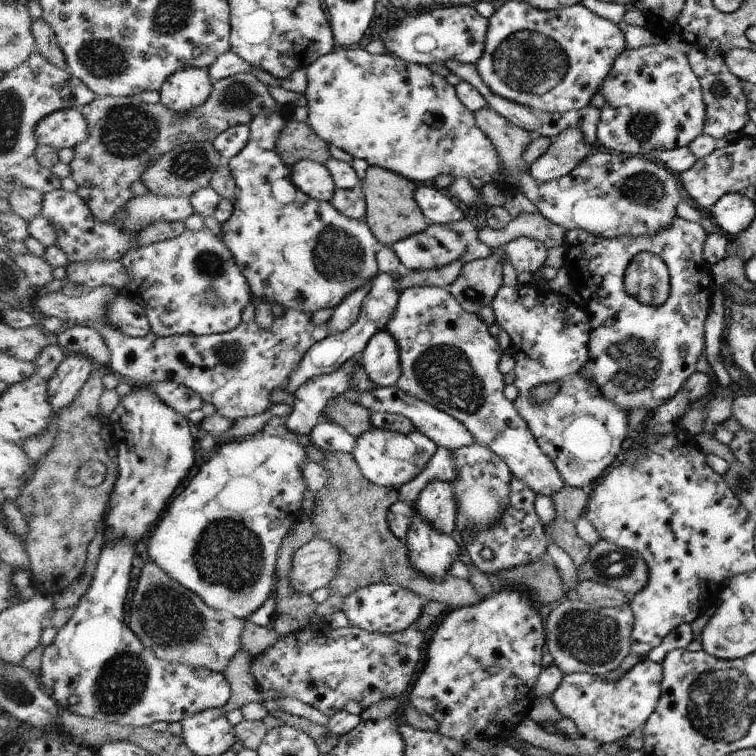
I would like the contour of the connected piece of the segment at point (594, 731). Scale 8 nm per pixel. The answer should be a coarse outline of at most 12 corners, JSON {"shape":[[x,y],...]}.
{"shape":[[662,664],[565,674],[551,700],[581,737],[625,741],[657,709]]}

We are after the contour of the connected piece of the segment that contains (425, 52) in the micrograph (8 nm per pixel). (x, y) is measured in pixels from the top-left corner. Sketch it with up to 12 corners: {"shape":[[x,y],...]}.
{"shape":[[443,5],[384,28],[407,63],[476,64],[489,19]]}

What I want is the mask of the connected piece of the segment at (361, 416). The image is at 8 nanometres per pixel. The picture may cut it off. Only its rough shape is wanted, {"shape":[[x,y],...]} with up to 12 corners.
{"shape":[[334,396],[324,421],[356,438],[374,428],[368,409]]}

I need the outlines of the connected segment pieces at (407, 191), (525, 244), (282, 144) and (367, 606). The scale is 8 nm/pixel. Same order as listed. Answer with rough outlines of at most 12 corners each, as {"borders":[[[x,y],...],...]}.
{"borders":[[[369,166],[359,185],[366,220],[383,245],[430,222],[415,182]],[[520,237],[504,246],[519,273],[534,274],[546,262],[542,242]],[[290,118],[277,153],[287,167],[325,164],[329,145],[308,123]],[[392,583],[346,596],[340,612],[366,632],[412,627],[429,601]]]}

